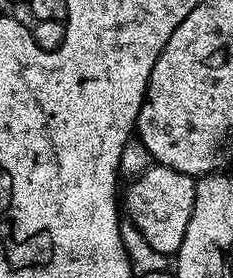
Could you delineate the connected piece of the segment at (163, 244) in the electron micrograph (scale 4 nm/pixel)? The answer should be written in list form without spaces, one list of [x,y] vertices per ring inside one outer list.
[[[155,163],[146,169],[141,176],[131,179],[124,188],[124,212],[129,223],[144,234],[144,242],[152,246],[152,250],[160,250],[167,258],[173,257],[180,250],[180,242],[184,242],[184,230],[188,230],[188,218],[192,218],[194,205],[195,177],[180,174],[163,164]]]

